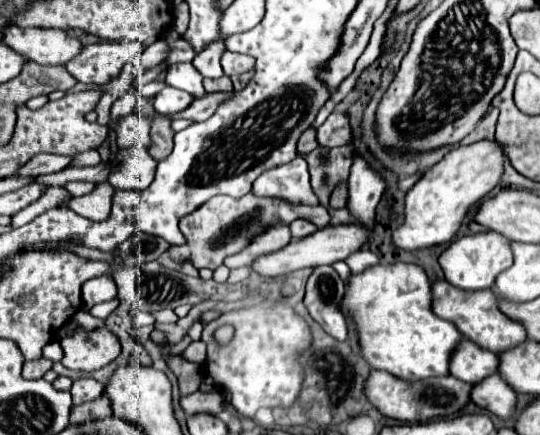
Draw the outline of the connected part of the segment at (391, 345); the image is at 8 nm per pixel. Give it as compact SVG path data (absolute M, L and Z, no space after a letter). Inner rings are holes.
M376 264L366 268L360 274L350 274L346 282L346 294L340 302L340 310L346 318L356 326L358 344L360 344L360 356L368 362L374 370L386 370L398 378L406 380L418 380L418 378L430 378L430 376L446 376L448 374L448 362L450 354L460 342L462 334L456 330L456 326L448 320L438 318L430 310L430 280L426 272L416 264Z

